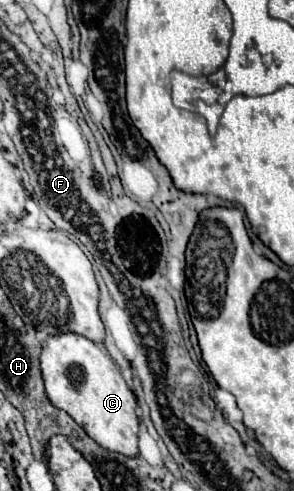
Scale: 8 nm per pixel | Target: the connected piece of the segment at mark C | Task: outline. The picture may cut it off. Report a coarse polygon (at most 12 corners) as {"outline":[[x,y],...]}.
{"outline":[[49,337],[45,391],[103,449],[139,455],[135,395],[101,345]]}

